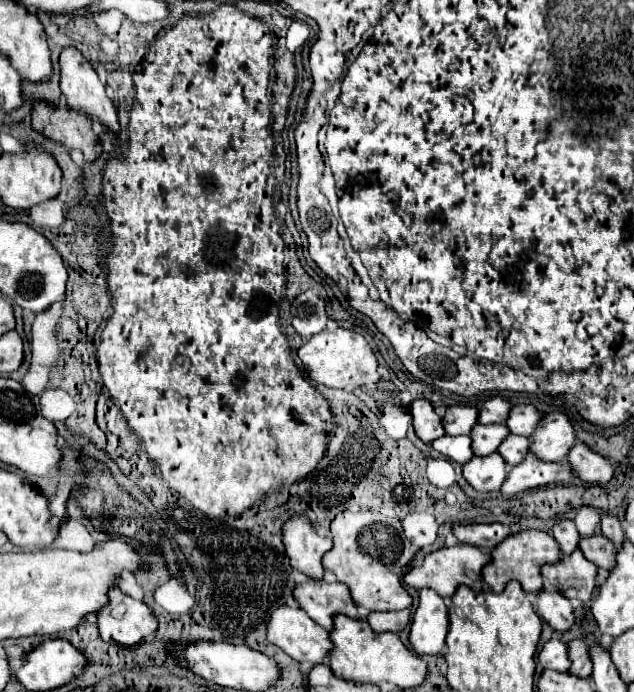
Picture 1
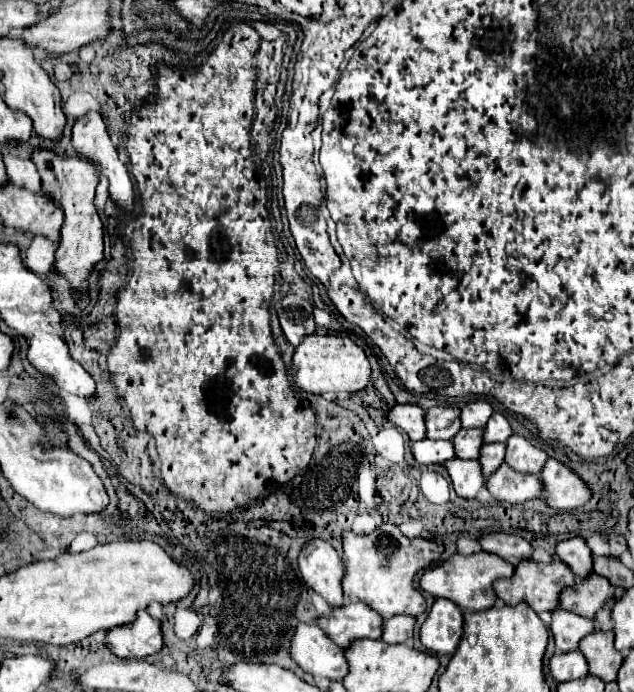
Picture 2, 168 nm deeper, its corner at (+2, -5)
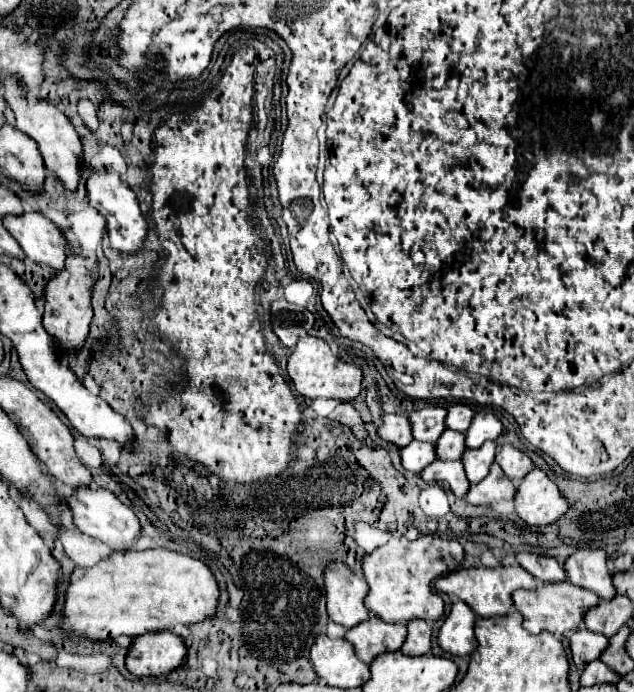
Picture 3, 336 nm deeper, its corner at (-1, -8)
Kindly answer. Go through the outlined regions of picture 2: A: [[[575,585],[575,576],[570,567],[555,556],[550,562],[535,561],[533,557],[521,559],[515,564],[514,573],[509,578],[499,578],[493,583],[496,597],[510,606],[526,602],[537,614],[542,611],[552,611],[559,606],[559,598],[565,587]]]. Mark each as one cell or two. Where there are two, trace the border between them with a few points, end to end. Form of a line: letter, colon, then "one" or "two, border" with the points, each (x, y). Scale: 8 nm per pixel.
A: one

